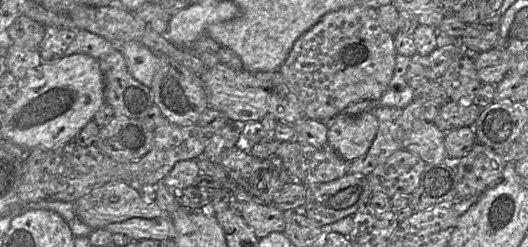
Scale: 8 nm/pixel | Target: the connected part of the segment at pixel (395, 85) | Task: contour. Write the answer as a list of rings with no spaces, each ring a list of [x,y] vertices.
[[[396,54],[393,76],[386,91],[378,100],[378,105],[404,108],[415,99],[415,92],[405,79],[411,57]]]

